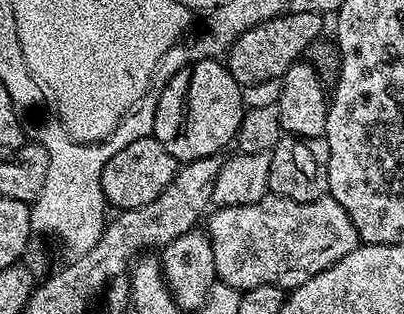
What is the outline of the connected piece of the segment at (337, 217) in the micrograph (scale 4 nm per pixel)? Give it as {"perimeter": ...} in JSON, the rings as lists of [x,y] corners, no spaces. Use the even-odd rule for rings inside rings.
{"perimeter":[[[268,193],[253,205],[212,210],[206,223],[218,282],[227,283],[240,293],[257,285],[297,288],[341,261],[341,257],[361,243],[353,221],[349,221],[349,213],[330,197],[298,203]]]}

